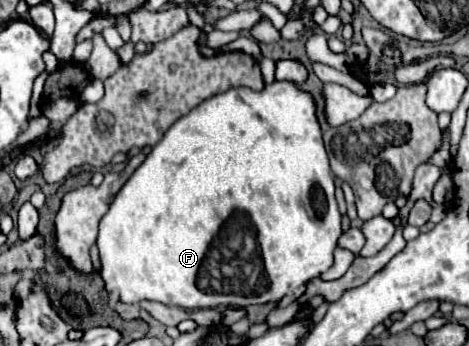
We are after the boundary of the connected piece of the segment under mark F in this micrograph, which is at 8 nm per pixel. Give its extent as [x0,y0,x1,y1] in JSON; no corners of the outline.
[97,82,341,310]

